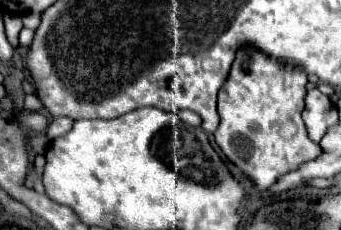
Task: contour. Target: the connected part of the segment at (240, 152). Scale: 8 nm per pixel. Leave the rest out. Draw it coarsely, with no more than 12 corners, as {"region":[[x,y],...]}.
{"region":[[253,45],[219,91],[215,141],[257,189],[323,153],[307,73]]}

